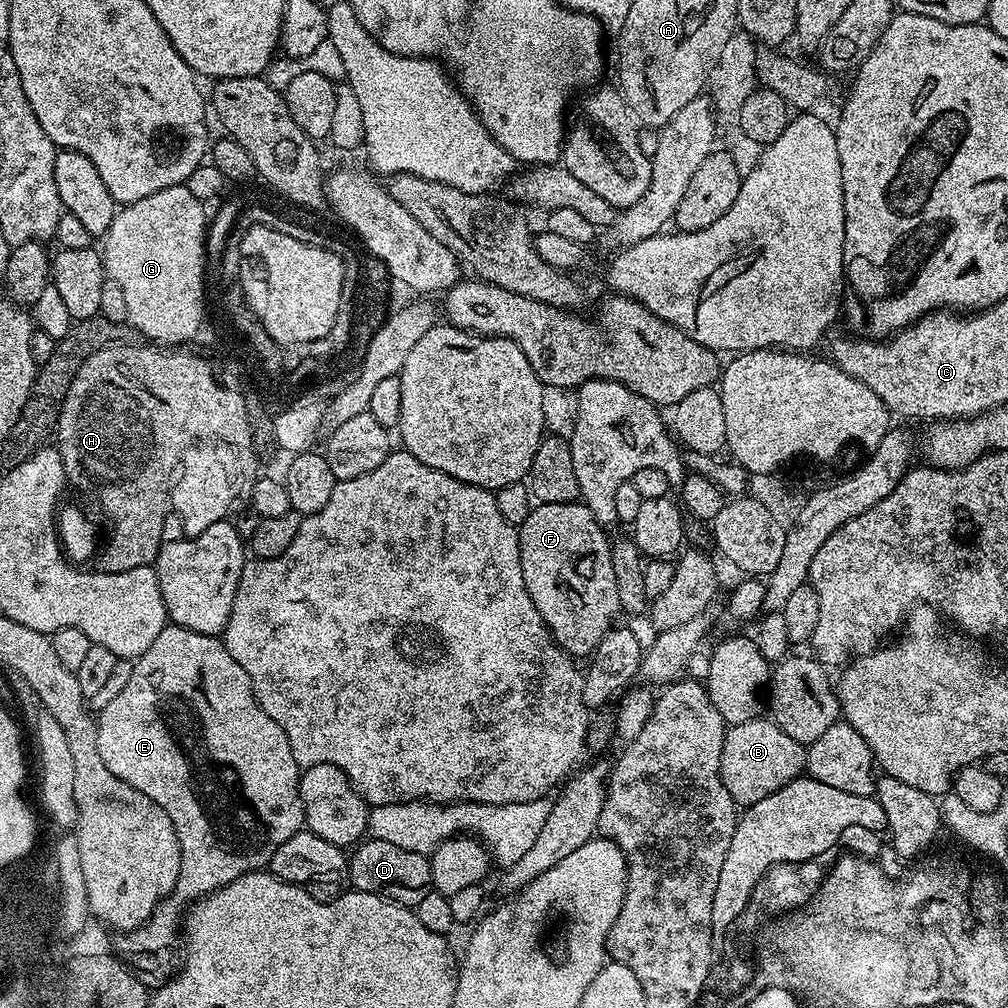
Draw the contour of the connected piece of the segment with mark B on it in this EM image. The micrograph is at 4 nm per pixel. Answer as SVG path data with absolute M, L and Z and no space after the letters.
M757 718L750 722L731 725L724 733L720 755L720 777L737 806L762 802L782 786L796 780L805 771L808 753L805 745L794 742L770 718Z

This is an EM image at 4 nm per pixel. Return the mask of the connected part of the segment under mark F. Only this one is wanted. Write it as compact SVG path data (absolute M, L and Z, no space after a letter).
M582 502L575 504L536 504L532 513L518 525L520 533L520 561L522 578L530 594L530 602L542 614L546 626L557 644L573 658L591 657L592 651L617 623L616 614L621 611L615 586L609 537L605 529L590 514Z

